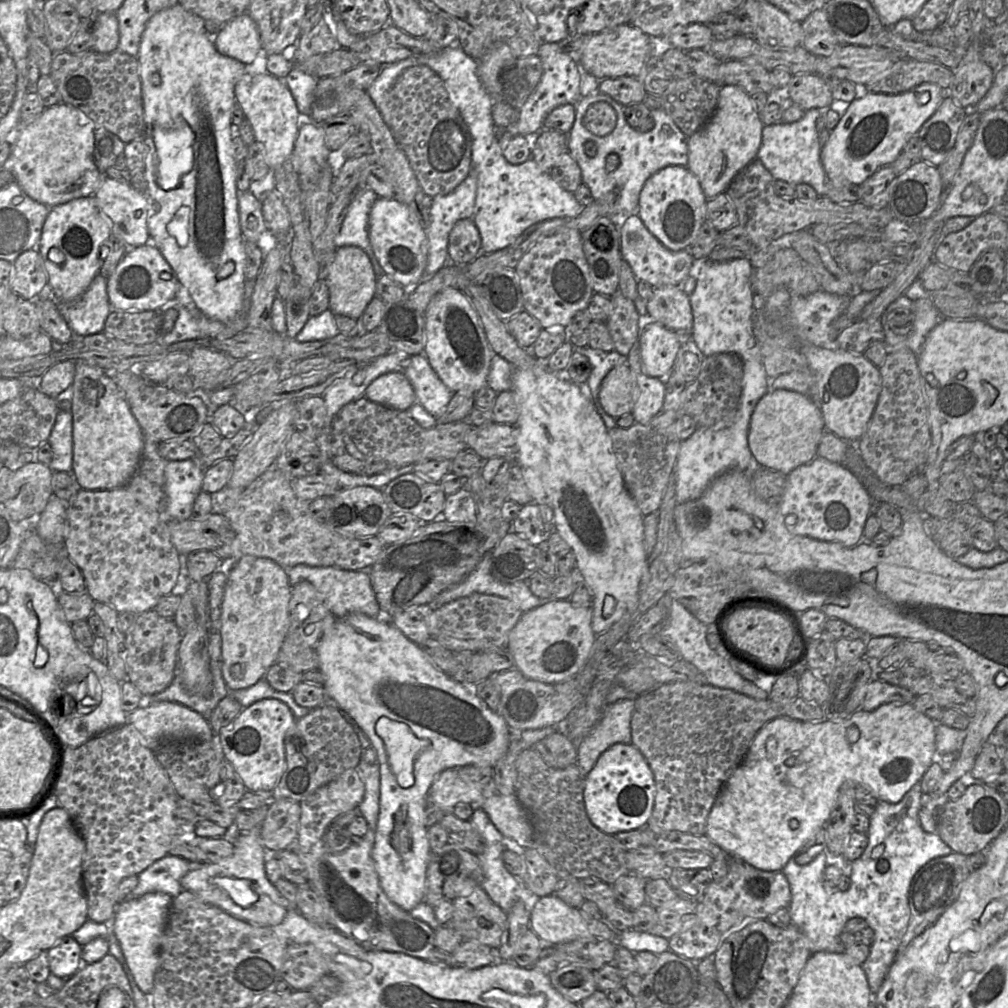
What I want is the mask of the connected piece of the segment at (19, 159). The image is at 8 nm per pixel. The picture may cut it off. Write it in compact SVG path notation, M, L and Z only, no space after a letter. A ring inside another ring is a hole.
M60 102L47 107L27 124L21 126L20 133L11 146L11 154L4 165L21 189L32 199L48 206L64 204L70 200L93 196L100 186L104 173L97 168L93 151L95 148L95 125L80 109Z

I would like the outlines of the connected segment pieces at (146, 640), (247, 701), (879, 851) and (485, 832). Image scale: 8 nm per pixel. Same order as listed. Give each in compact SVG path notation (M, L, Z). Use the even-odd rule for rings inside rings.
M155 610L136 616L125 633L127 679L142 695L154 695L165 690L174 680L178 664L178 649L182 638L172 618L160 616Z
M265 678L249 688L230 692L228 696L235 698L244 708L263 699L279 700L289 706L296 720L304 717L310 711L310 709L297 704L291 692L275 690Z
M915 784L898 803L892 804L887 801L878 802L875 811L869 817L869 821L870 821L869 829L868 829L868 832L866 833L868 837L868 843L867 843L867 846L864 852L858 859L854 860L853 862L849 864L846 864L843 860L841 860L841 863L843 864L843 866L845 866L845 869L847 869L848 874L850 876L850 887L845 891L841 891L837 889L836 886L829 884L824 879L824 870L826 866L833 862L833 855L830 854L827 850L818 854L810 863L806 865L798 865L795 862L794 858L791 858L785 864L784 868L781 870L786 876L789 882L790 890L791 890L791 902L788 907L789 914L791 916L791 924L795 925L797 928L799 928L804 933L804 935L806 936L808 940L808 949L809 949L809 944L810 944L810 946L814 947L812 950L818 950L818 952L826 951L826 952L831 952L831 953L844 953L846 948L840 939L840 935L843 932L846 922L850 918L853 918L853 917L864 918L868 926L873 929L875 933L875 939L872 945L870 946L869 956L864 961L864 963L861 965L863 970L865 971L866 977L868 979L869 987L873 995L875 995L878 992L881 985L883 984L890 966L892 965L892 963L894 962L895 958L898 955L898 949L899 949L901 939L904 933L906 932L906 929L909 923L909 918L910 918L908 893L909 893L909 888L910 888L913 877L915 876L917 871L930 860L935 859L937 857L941 857L941 856L947 856L953 852L952 849L940 838L937 832L927 833L921 828L919 824L919 819L918 819L918 813L921 808L921 805L922 805L922 790L921 790L921 785L917 785L917 784Z
M477 808L473 811L469 822L484 840L484 851L478 856L478 858L484 873L484 881L481 887L487 893L489 899L506 913L517 900L521 900L526 906L528 906L528 910L531 913L534 903L539 897L535 896L525 888L521 881L511 875L504 867L502 853L506 850L503 843L505 837L497 830L487 813L481 808Z

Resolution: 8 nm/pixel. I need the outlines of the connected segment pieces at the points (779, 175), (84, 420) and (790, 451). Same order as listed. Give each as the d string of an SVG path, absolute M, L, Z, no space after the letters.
M812 108L796 122L764 125L757 158L774 179L784 180L792 186L808 184L818 195L826 195L826 173L821 162L821 144L816 124L819 114L819 108Z
M83 360L76 361L71 387L73 400L72 474L81 489L105 490L126 486L138 470L144 433L131 412L124 393L106 372Z
M770 389L752 413L748 444L760 466L788 475L817 457L818 445L825 431L822 412L810 396L784 389Z

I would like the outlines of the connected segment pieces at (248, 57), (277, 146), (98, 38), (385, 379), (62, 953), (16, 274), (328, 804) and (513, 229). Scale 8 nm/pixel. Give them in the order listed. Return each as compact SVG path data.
M247 12L225 23L212 39L220 54L245 65L251 64L262 48L258 28Z
M268 72L246 73L235 85L235 97L252 126L255 141L260 142L265 148L265 161L268 166L274 169L288 160L294 151L301 125L297 104L284 81Z
M116 13L95 14L92 24L92 50L99 53L111 53L118 50L119 23Z
M400 372L379 376L367 387L364 396L372 402L399 411L406 411L417 401L410 381Z
M72 936L62 938L48 950L50 972L61 979L73 976L83 965L82 948Z
M38 249L23 252L12 263L12 293L26 300L36 300L47 284L45 264Z
M347 769L328 784L318 788L314 793L300 802L301 818L298 838L293 849L306 867L308 883L318 896L329 926L335 928L347 938L368 951L388 951L403 953L415 958L427 960L434 949L434 930L425 922L413 918L409 912L391 902L379 882L379 877L371 852L374 841L362 837L352 837L348 849L342 853L331 853L326 848L324 836L332 822L352 809L356 809L364 796L364 782L356 769Z
M457 44L382 67L379 76L366 91L388 126L391 126L391 113L387 92L404 70L416 65L428 66L442 79L450 101L463 117L472 138L469 175L451 193L432 198L430 226L425 230L428 239L427 261L421 282L451 263L448 261L448 239L458 220L473 220L481 238L480 254L491 254L512 245L527 228L536 223L559 217L574 217L583 211L584 206L576 200L574 194L563 189L550 173L541 171L532 158L519 165L506 161L495 136L491 115L494 98L479 79L478 61L468 56Z

